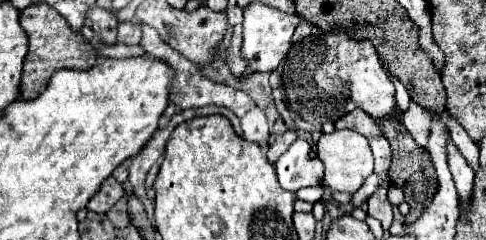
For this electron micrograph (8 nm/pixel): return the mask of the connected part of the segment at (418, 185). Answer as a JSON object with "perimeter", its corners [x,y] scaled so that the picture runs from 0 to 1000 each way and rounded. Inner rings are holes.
{"perimeter":[[[798,483],[798,492],[790,492],[790,500],[778,500],[778,525],[786,533],[790,567],[798,575],[798,592],[802,592],[802,608],[807,608],[802,750],[807,750],[807,767],[815,767],[815,775],[823,775],[823,783],[831,792],[831,808],[835,808],[835,850],[844,858],[844,883],[840,883],[840,900],[835,900],[831,917],[835,917],[835,933],[848,933],[848,925],[872,883],[872,867],[889,842],[889,817],[893,817],[893,800],[897,800],[901,758],[897,758],[893,683],[889,683],[889,667],[885,667],[881,625],[872,625],[872,617],[864,617],[864,608],[852,600],[848,567],[835,550],[831,517],[827,517],[819,492]]]}

